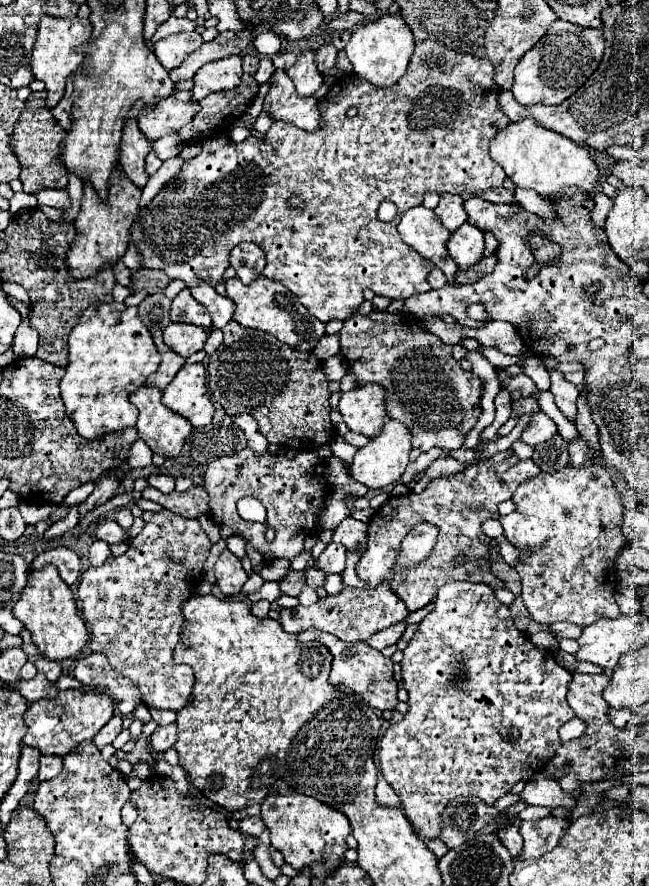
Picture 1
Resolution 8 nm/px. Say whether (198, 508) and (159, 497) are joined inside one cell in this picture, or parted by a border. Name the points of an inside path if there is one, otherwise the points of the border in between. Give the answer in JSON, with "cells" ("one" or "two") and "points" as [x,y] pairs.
{"cells":"one","points":[[179,503]]}

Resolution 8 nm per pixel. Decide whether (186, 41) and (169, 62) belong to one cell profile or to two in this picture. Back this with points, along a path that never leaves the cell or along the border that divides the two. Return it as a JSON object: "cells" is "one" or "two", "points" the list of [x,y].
{"cells":"one","points":[[169,59]]}

